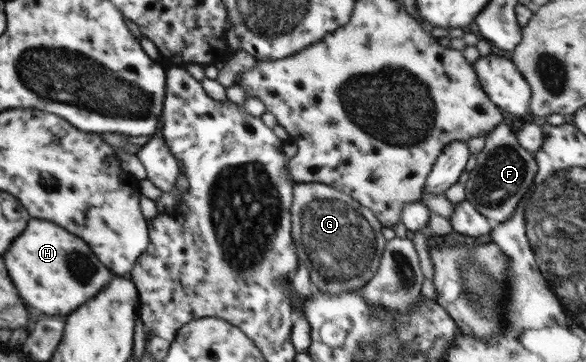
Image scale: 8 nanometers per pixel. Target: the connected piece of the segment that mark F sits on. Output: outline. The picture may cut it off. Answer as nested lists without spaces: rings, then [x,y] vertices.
[[[502,122],[486,137],[485,148],[477,155],[475,168],[464,184],[466,200],[492,224],[508,221],[525,199],[538,170],[535,154],[519,144],[511,123]]]

